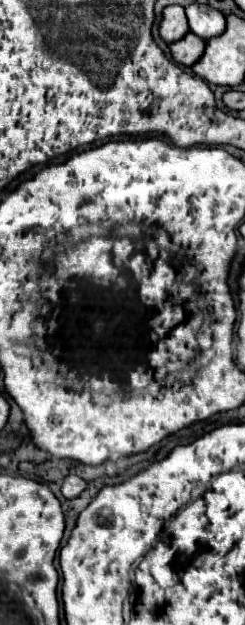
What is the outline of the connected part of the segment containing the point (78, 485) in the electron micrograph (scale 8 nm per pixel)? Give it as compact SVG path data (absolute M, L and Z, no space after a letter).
M66 476L62 480L62 496L64 498L76 498L82 494L82 490L86 488L86 482L80 476Z

